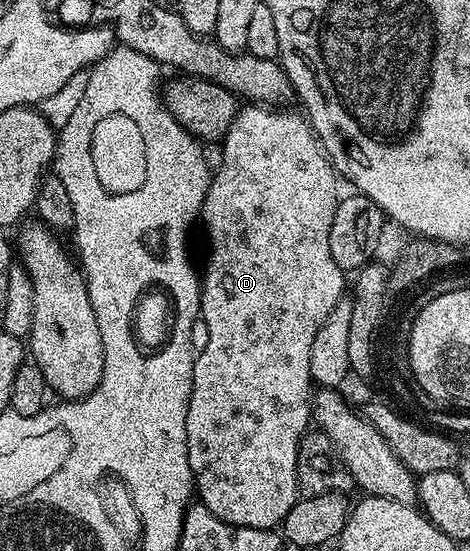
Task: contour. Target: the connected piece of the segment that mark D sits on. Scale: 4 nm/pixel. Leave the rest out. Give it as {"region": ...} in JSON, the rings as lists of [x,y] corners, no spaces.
{"region":[[[252,102],[249,108],[241,107],[237,111],[230,130],[222,141],[224,149],[220,152],[220,165],[215,165],[208,181],[206,198],[202,209],[202,224],[208,235],[208,265],[202,268],[200,285],[200,314],[208,327],[208,337],[204,340],[204,349],[195,353],[192,361],[192,393],[186,414],[186,438],[188,439],[188,461],[198,493],[199,503],[206,505],[222,522],[236,528],[270,528],[283,525],[286,514],[296,505],[300,496],[298,486],[298,450],[300,439],[309,431],[314,411],[314,385],[310,374],[310,346],[314,346],[314,334],[322,330],[322,322],[338,306],[345,295],[344,280],[346,274],[334,262],[330,255],[330,226],[334,223],[334,210],[338,203],[336,180],[338,173],[332,167],[324,149],[312,130],[312,125],[299,111],[283,112],[280,106],[265,106]]]}

